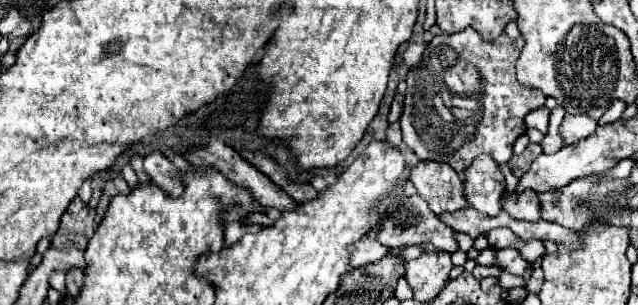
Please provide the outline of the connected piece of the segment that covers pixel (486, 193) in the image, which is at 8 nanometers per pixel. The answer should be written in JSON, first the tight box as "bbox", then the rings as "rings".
{"bbox":[464,155,506,215],"rings":[[[478,155],[464,171],[464,199],[470,207],[480,213],[496,215],[500,213],[500,195],[506,183],[498,171],[498,163],[490,155]]]}

